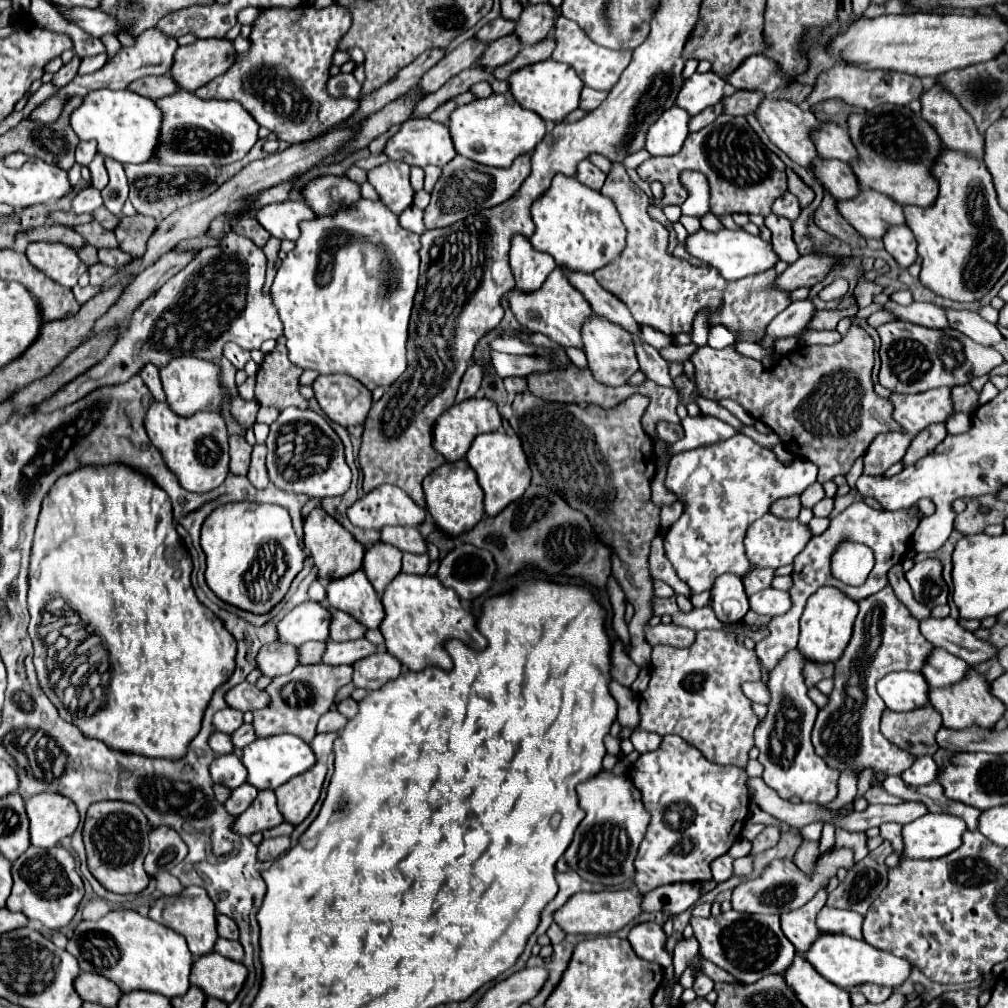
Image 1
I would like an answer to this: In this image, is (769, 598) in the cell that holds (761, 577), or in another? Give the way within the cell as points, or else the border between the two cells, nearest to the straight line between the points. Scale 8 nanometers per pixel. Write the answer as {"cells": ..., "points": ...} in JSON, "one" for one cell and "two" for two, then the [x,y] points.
{"cells":"two","points":[[749,598],[752,595],[754,595],[754,593],[758,593],[758,591],[763,591],[764,589],[769,589],[772,586]]}

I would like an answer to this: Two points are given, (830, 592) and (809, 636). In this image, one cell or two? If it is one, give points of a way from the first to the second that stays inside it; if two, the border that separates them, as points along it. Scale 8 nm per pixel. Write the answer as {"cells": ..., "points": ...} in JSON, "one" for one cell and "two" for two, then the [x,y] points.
{"cells":"one","points":[[825,613],[814,623]]}

